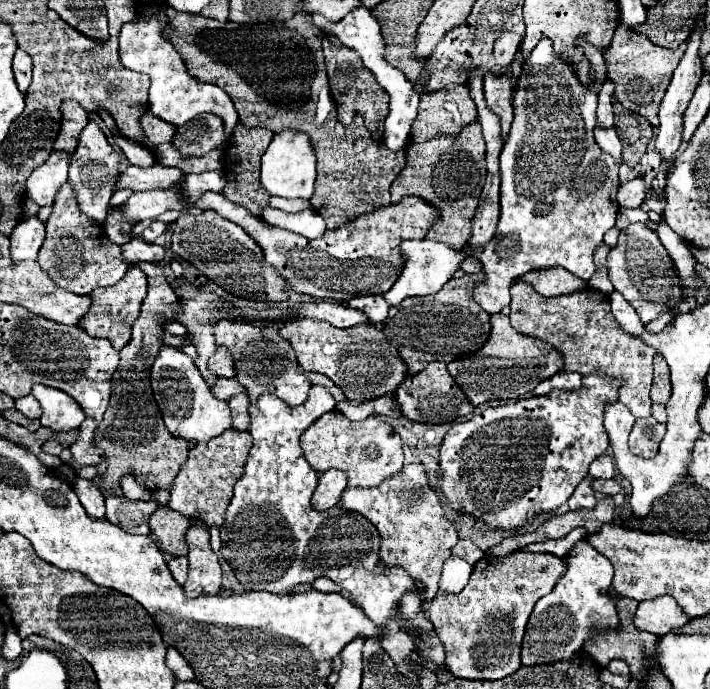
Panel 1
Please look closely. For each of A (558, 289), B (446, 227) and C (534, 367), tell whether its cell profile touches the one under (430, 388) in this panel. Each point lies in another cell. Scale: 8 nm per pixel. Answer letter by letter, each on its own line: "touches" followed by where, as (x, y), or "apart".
A: apart
B: apart
C: touches (458, 386)

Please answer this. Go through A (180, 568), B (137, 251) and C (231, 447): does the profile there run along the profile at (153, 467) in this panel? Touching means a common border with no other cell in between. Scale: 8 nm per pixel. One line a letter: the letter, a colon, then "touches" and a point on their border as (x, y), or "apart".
A: apart
B: touches (148, 261)
C: touches (181, 466)

